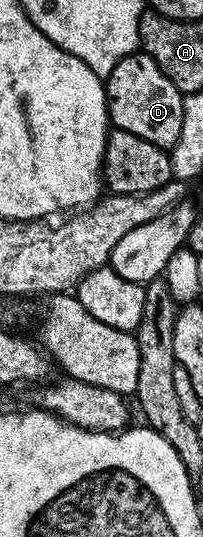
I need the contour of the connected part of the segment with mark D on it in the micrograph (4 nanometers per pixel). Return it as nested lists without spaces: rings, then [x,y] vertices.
[[[137,52],[128,54],[106,75],[108,96],[108,116],[111,125],[117,130],[134,132],[150,144],[171,148],[182,132],[185,95],[158,68],[149,54]]]

